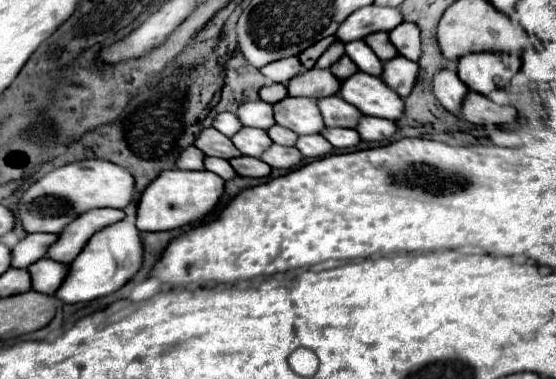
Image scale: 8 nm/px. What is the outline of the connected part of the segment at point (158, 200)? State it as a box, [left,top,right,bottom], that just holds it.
[137,170,225,232]

